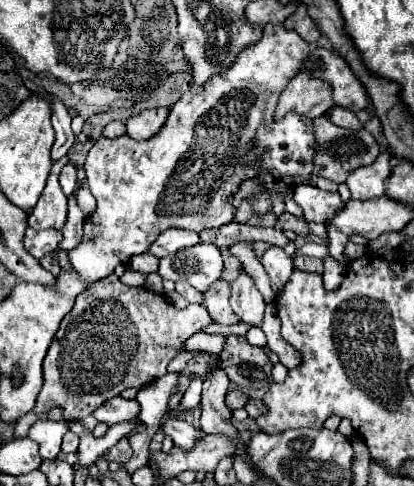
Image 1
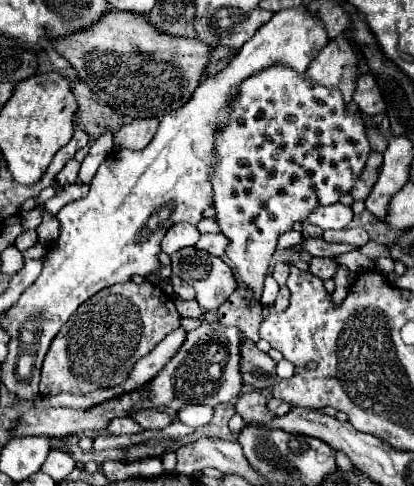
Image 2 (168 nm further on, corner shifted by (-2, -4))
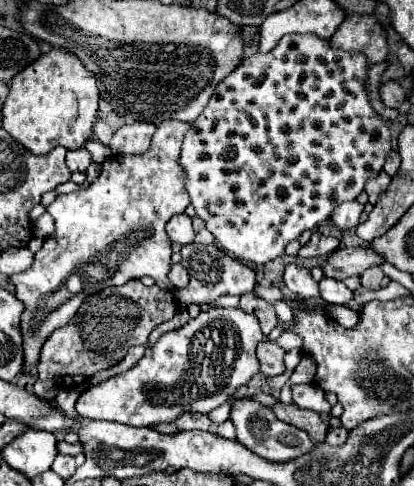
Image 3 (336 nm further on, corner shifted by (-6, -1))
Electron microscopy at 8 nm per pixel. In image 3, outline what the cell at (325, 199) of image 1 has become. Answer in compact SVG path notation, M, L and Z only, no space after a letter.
M347 201L343 205L337 205L331 213L331 221L333 225L337 225L339 229L355 229L359 225L359 217L361 217L363 205L357 201Z

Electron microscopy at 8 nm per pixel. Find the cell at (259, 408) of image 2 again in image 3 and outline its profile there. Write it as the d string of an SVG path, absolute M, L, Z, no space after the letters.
M277 401L271 407L271 411L275 411L275 417L279 417L281 421L305 429L315 441L323 441L325 435L327 435L327 419L321 417L319 413L315 413L315 411L301 409L295 403L283 405L281 401Z

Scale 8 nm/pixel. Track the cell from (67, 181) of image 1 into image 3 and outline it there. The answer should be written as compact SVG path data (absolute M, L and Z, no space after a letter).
M77 149L77 151L69 151L67 153L67 167L71 171L87 171L87 167L91 165L91 155L87 153L87 149Z

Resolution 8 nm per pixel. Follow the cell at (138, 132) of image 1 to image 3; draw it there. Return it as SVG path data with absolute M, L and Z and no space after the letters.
M133 121L115 131L113 139L109 141L109 147L111 147L113 155L145 153L149 149L155 129L157 129L155 125L147 125L143 121Z

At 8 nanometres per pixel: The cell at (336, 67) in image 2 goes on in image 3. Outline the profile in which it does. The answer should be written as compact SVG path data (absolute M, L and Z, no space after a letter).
M349 15L331 37L333 49L357 51L367 57L369 67L383 63L387 57L385 33L373 15Z

